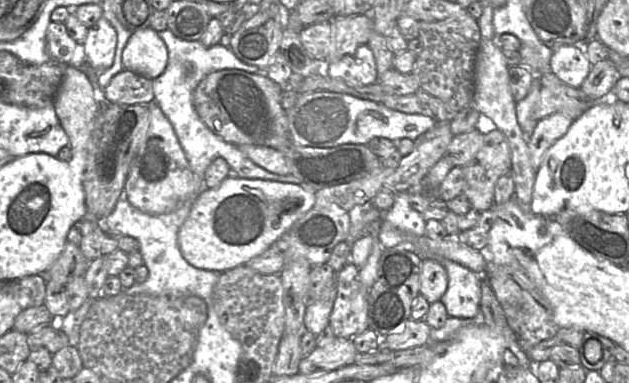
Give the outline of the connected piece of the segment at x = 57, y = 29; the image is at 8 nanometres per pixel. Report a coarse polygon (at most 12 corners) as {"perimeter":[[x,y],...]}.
{"perimeter":[[50,22],[46,41],[53,61],[81,68],[80,47],[64,23]]}

